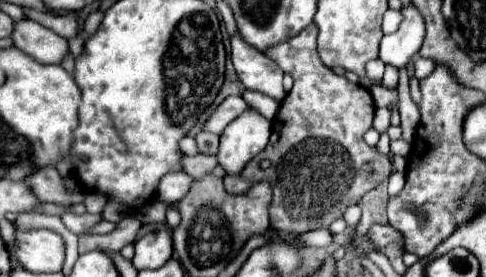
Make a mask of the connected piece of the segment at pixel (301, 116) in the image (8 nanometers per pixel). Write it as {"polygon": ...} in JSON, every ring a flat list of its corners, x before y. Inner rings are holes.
{"polygon":[[315,24,307,26,301,34,297,34,297,36,291,38,291,40,287,40,287,42,283,42,283,44,277,44,277,46,271,46,265,54,267,54,271,60,275,60,283,72,291,74,291,78,293,78,293,88,291,88,291,92,283,98,283,102,281,102,281,106,279,106,279,112,277,112,277,116,275,116,275,120,273,120,273,134,271,134,271,142,269,142,267,150,263,150,253,162,249,162,241,174,237,174,237,176,225,176,225,190,227,190,229,194,243,194,243,192,247,192,255,182,265,182,265,180,267,180,269,186,271,186,271,190,273,190,273,200,271,200,271,204,269,204,271,228,275,228,277,232,285,232,285,234,291,234,291,232,293,232,293,234,303,234,303,232,309,232,309,230,327,228,333,220,337,220,337,218,343,216,343,212,345,212,347,206,357,204,365,192,377,188,383,180,387,180,387,178,391,176,391,160,389,160,387,156,381,156,375,148,371,148,371,146,363,140,363,134,373,126,373,116,375,116,375,104,373,104,371,92,367,94,367,88,363,88,361,84,353,84,353,82,349,82,347,78,337,76,337,74,333,74,327,66,323,66,323,62,321,62,321,58,319,58,319,54,317,54,317,26,315,26],[263,158,269,158,273,166,269,166,267,170,261,170,261,168,259,168,259,160,263,160]]}

